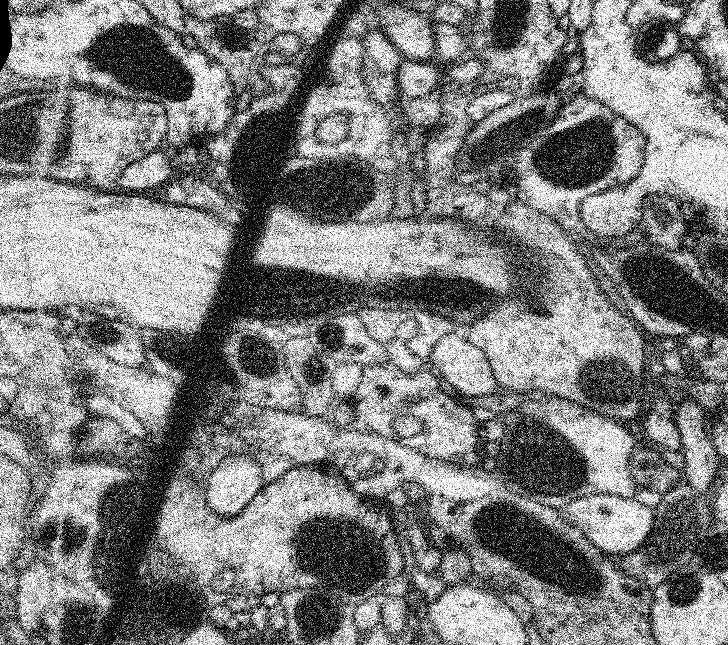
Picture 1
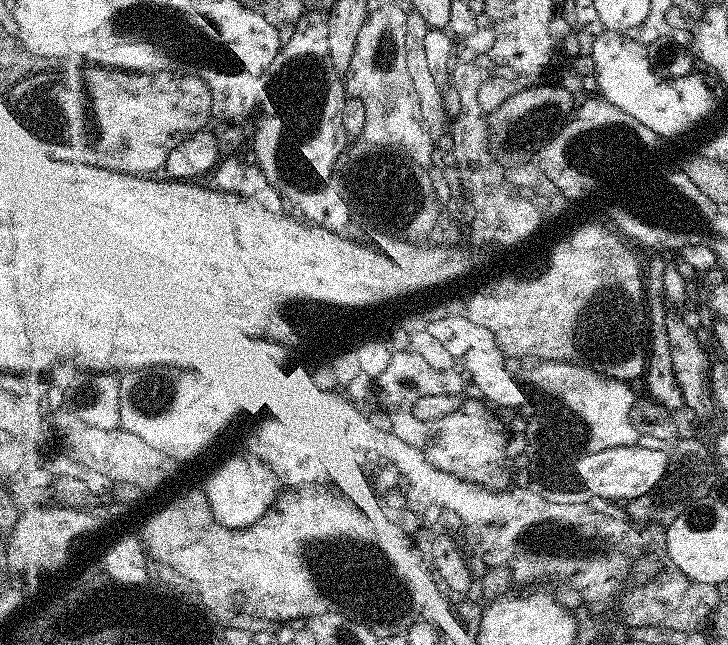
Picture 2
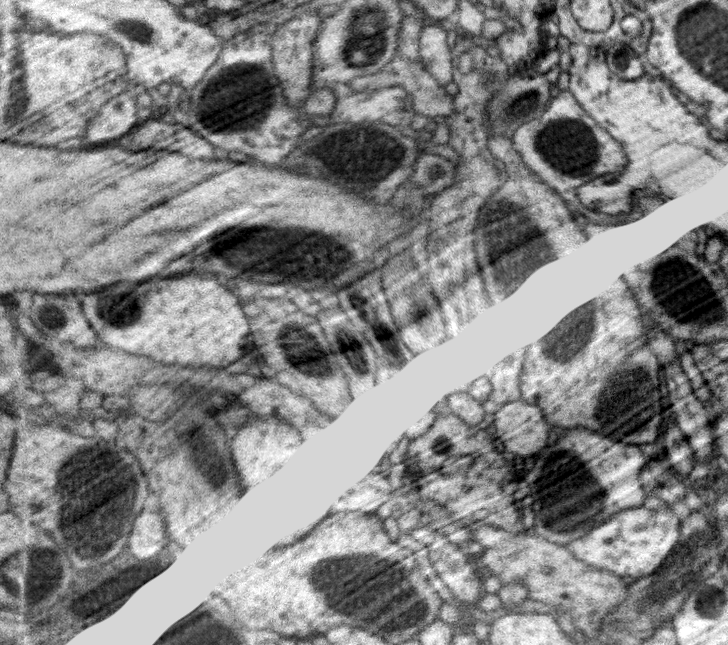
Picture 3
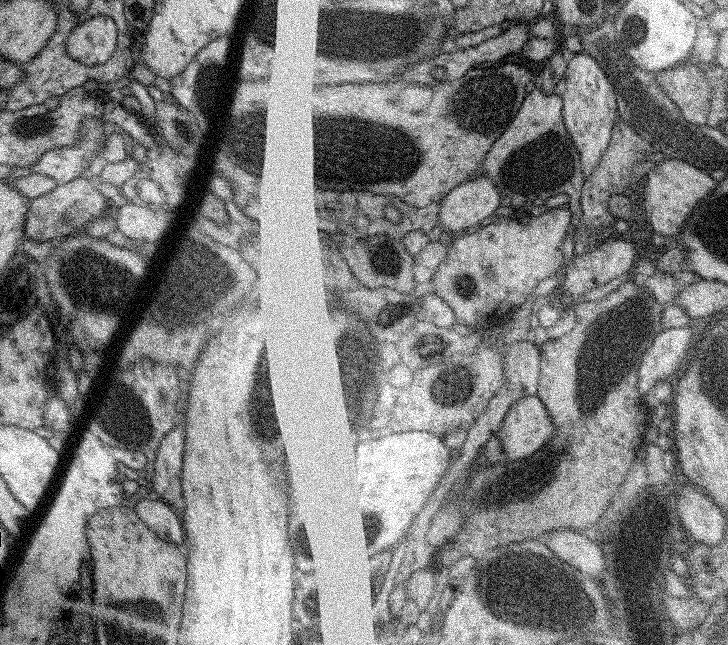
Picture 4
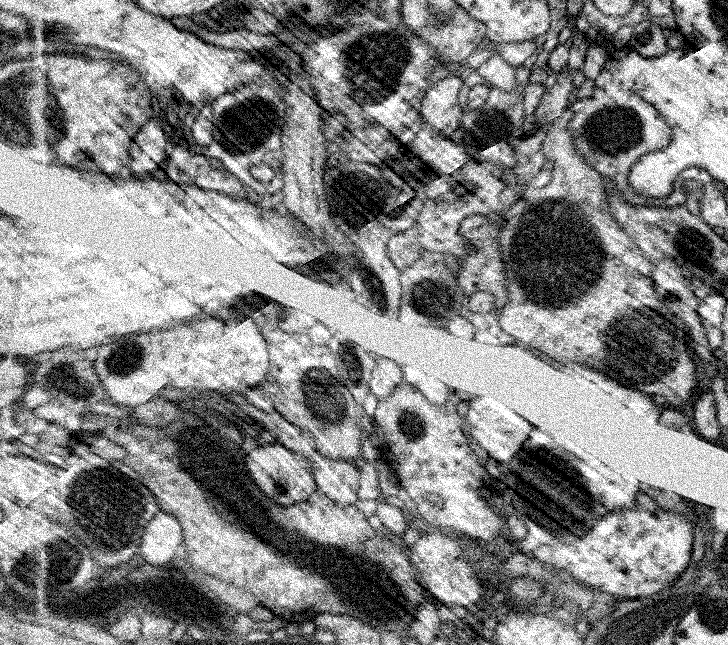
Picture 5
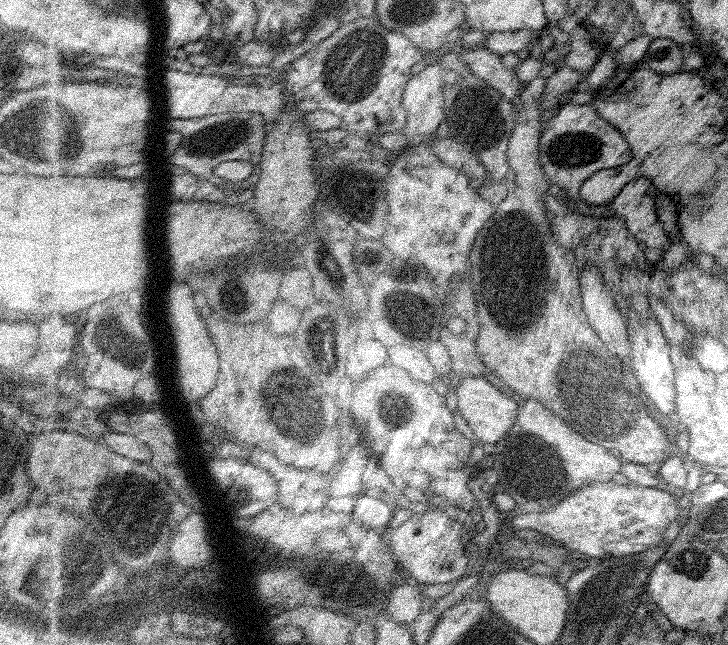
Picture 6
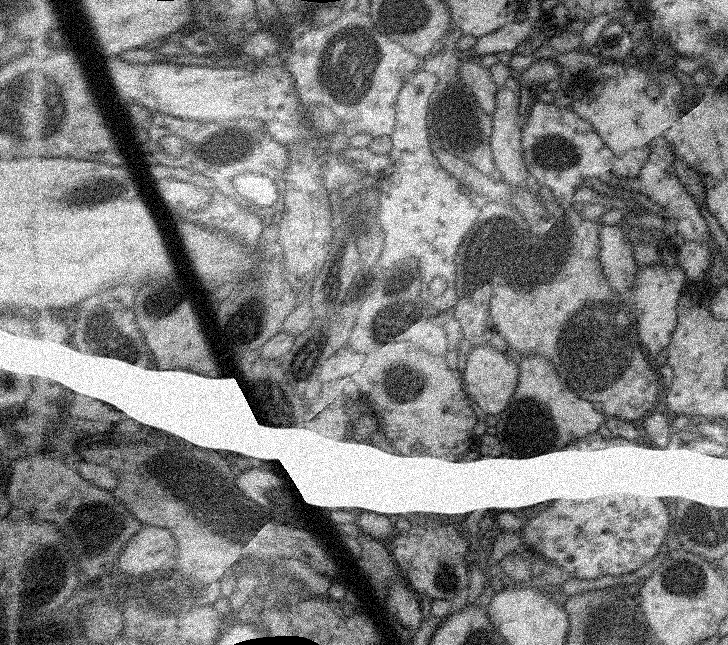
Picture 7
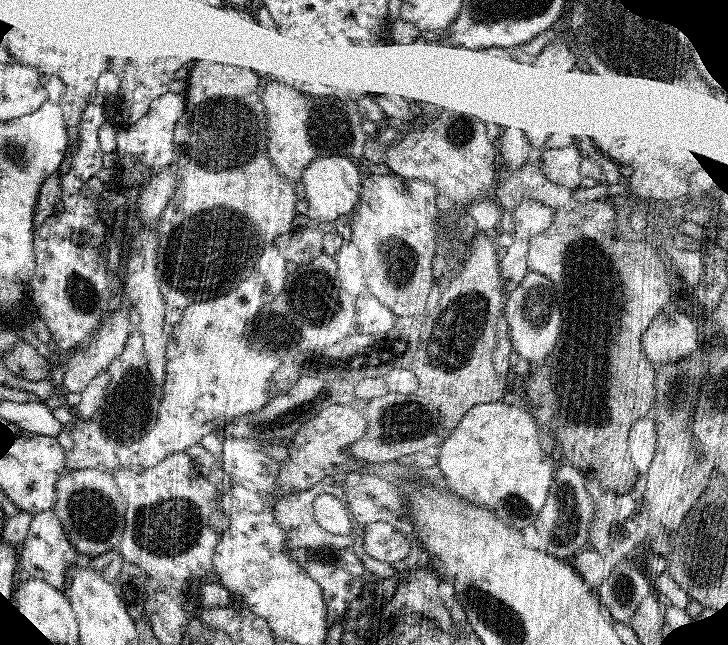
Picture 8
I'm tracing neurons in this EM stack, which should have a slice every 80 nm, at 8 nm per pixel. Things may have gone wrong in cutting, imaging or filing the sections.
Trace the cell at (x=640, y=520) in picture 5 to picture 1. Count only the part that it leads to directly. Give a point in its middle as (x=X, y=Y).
(x=615, y=524)

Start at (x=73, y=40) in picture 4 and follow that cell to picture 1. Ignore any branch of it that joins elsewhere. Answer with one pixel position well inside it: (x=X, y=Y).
(x=693, y=148)

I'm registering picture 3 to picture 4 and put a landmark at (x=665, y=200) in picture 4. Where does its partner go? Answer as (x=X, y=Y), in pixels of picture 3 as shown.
(x=530, y=630)

